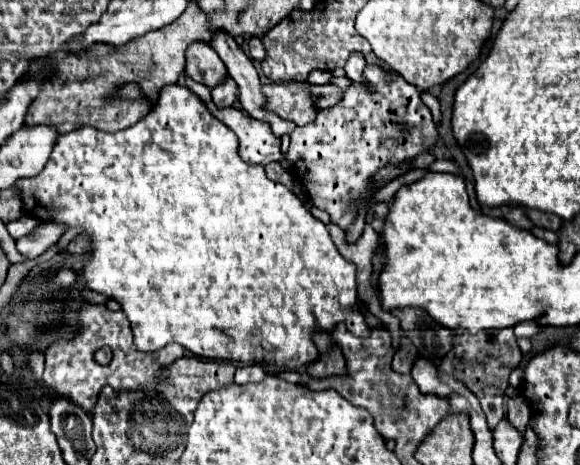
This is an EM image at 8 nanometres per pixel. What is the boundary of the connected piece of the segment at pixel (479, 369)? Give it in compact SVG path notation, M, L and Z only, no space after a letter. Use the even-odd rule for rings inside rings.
M491 329L491 331L481 331L477 335L463 333L463 335L455 335L452 343L452 350L443 357L438 371L451 373L457 381L465 383L467 389L477 395L477 399L481 401L481 409L487 417L487 425L493 431L495 425L505 417L505 393L503 391L507 387L509 373L521 361L521 349L517 347L517 339L513 335L513 329ZM503 341L505 341L505 345L501 345Z

